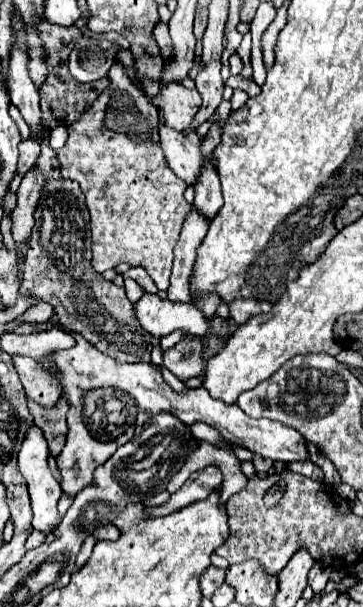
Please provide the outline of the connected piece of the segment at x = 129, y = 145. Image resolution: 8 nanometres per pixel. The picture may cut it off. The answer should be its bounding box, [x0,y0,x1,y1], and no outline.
[58,63,190,291]

